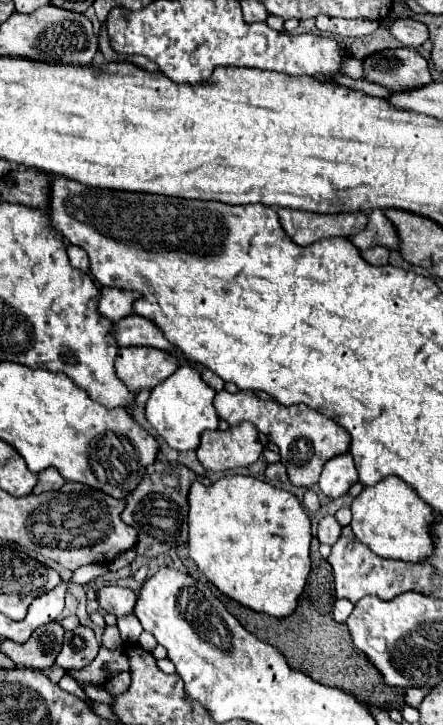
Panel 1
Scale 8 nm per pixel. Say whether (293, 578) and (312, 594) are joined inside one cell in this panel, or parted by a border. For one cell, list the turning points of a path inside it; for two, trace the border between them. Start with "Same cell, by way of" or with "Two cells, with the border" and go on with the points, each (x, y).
Two cells, with the border (279, 618), (288, 617), (297, 608), (299, 597), (305, 588), (309, 573), (311, 572), (311, 543)

